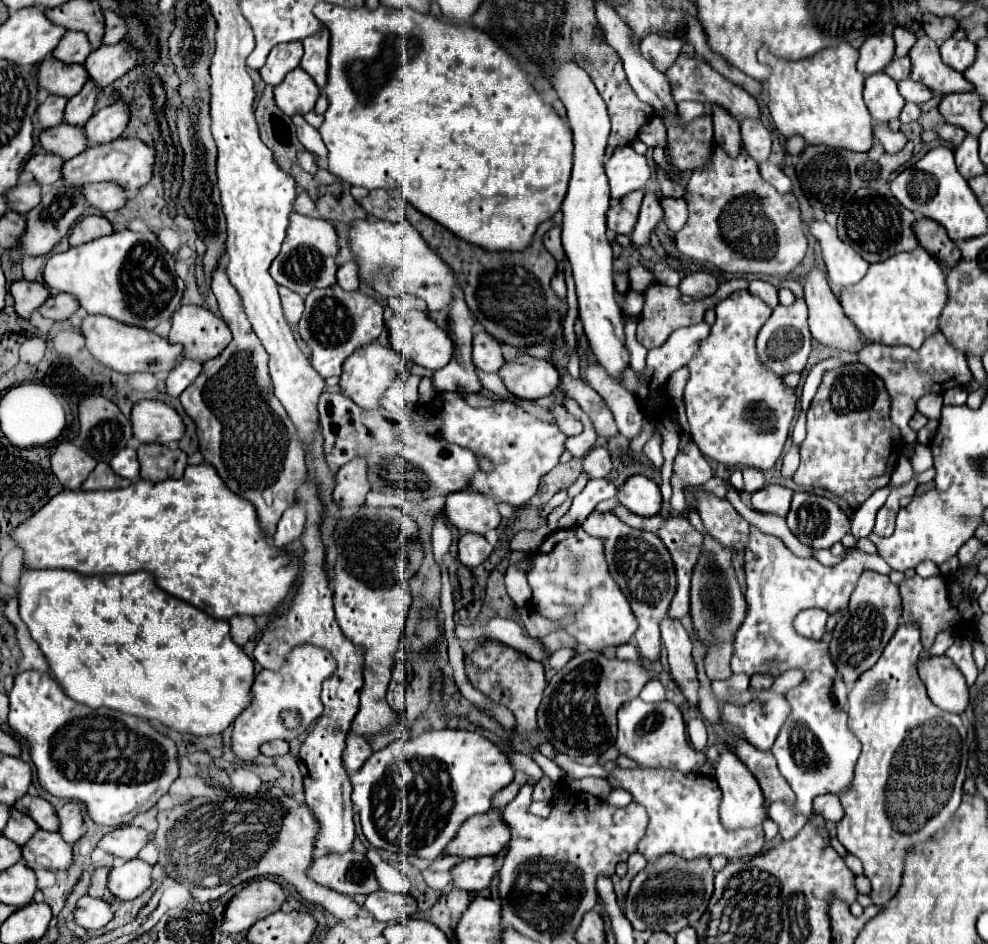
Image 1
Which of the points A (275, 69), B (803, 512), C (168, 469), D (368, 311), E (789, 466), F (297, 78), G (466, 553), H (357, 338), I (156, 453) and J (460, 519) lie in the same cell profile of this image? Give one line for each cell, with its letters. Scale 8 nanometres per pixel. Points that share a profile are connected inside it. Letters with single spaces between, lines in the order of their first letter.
A
B
C I
D H
E
F
G
J

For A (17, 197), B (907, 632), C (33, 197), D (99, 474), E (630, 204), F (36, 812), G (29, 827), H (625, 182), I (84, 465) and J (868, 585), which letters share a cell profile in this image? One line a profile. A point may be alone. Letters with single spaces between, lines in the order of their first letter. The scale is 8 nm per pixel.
A C
B
D
E
F
G
H
I
J

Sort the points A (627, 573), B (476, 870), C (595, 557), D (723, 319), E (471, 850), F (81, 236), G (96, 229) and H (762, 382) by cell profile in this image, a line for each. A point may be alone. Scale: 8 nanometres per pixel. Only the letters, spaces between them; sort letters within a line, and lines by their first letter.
A
B
C
D H
E
F G

